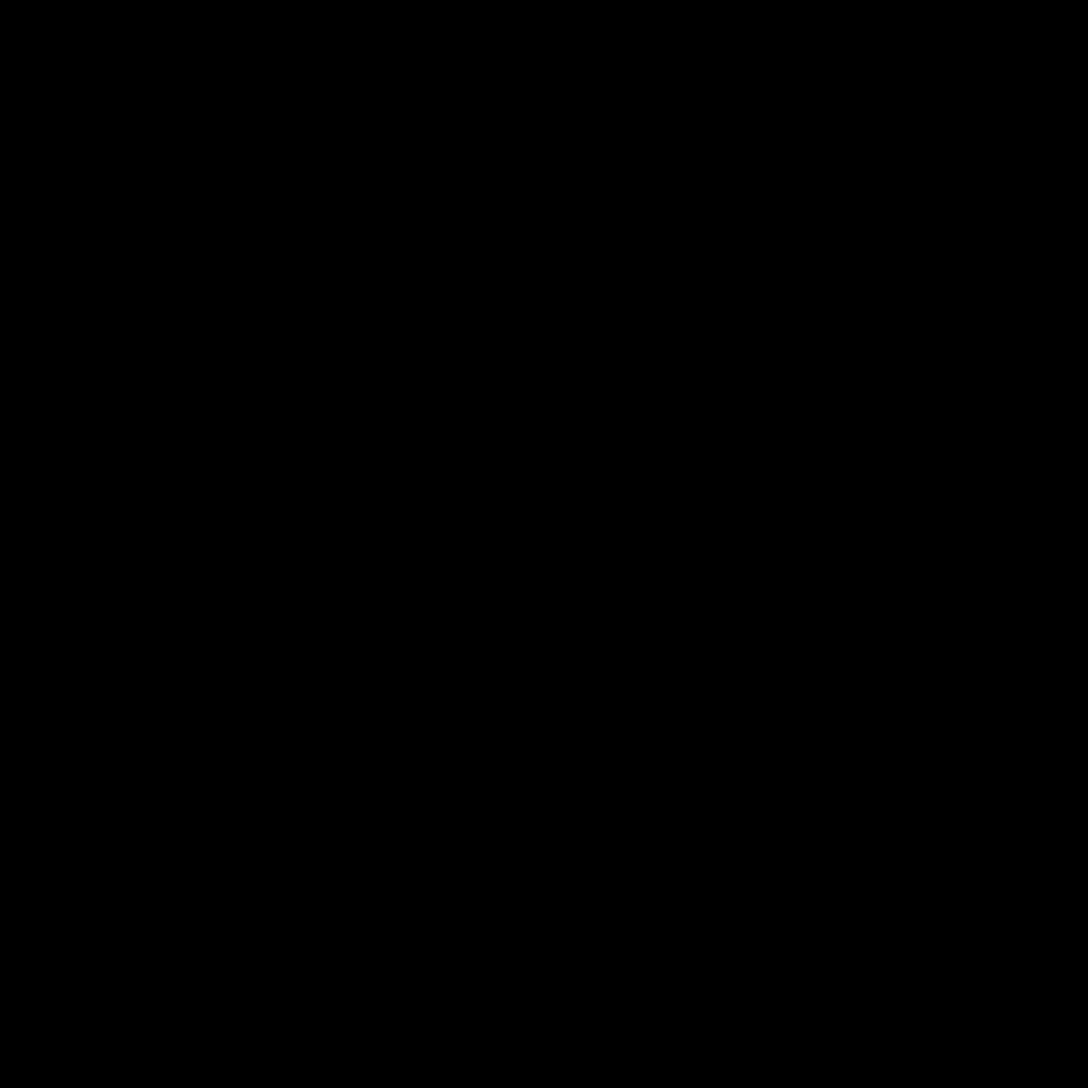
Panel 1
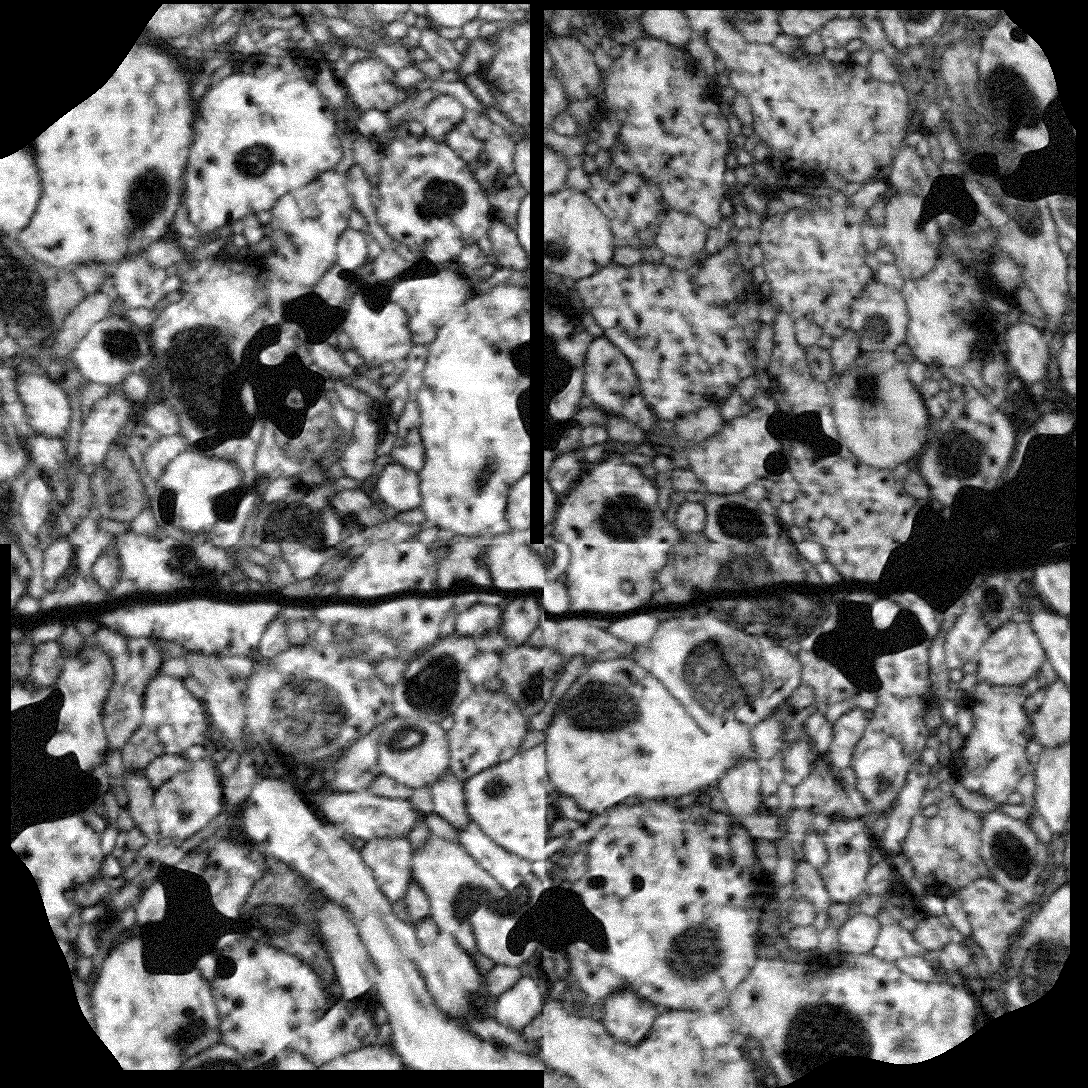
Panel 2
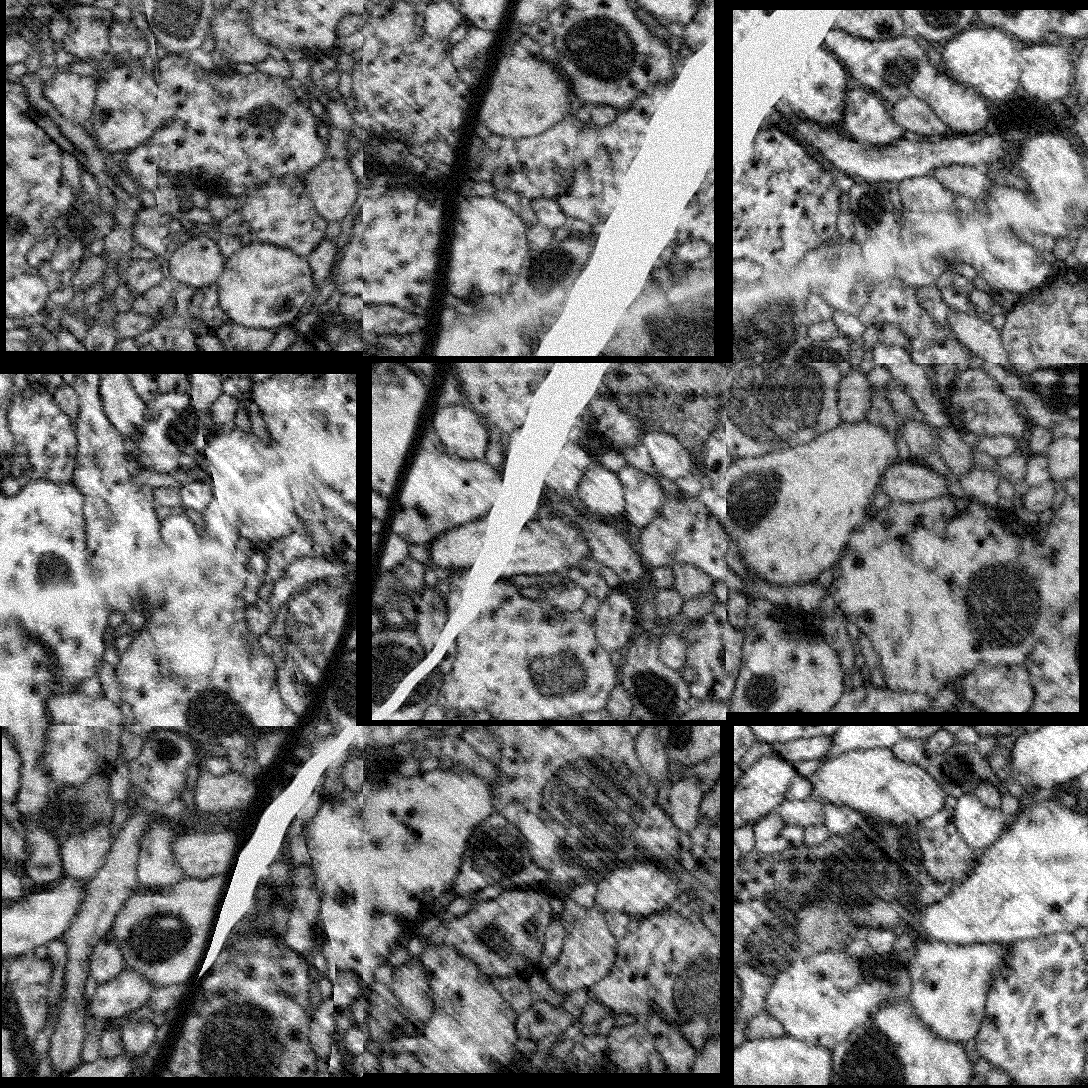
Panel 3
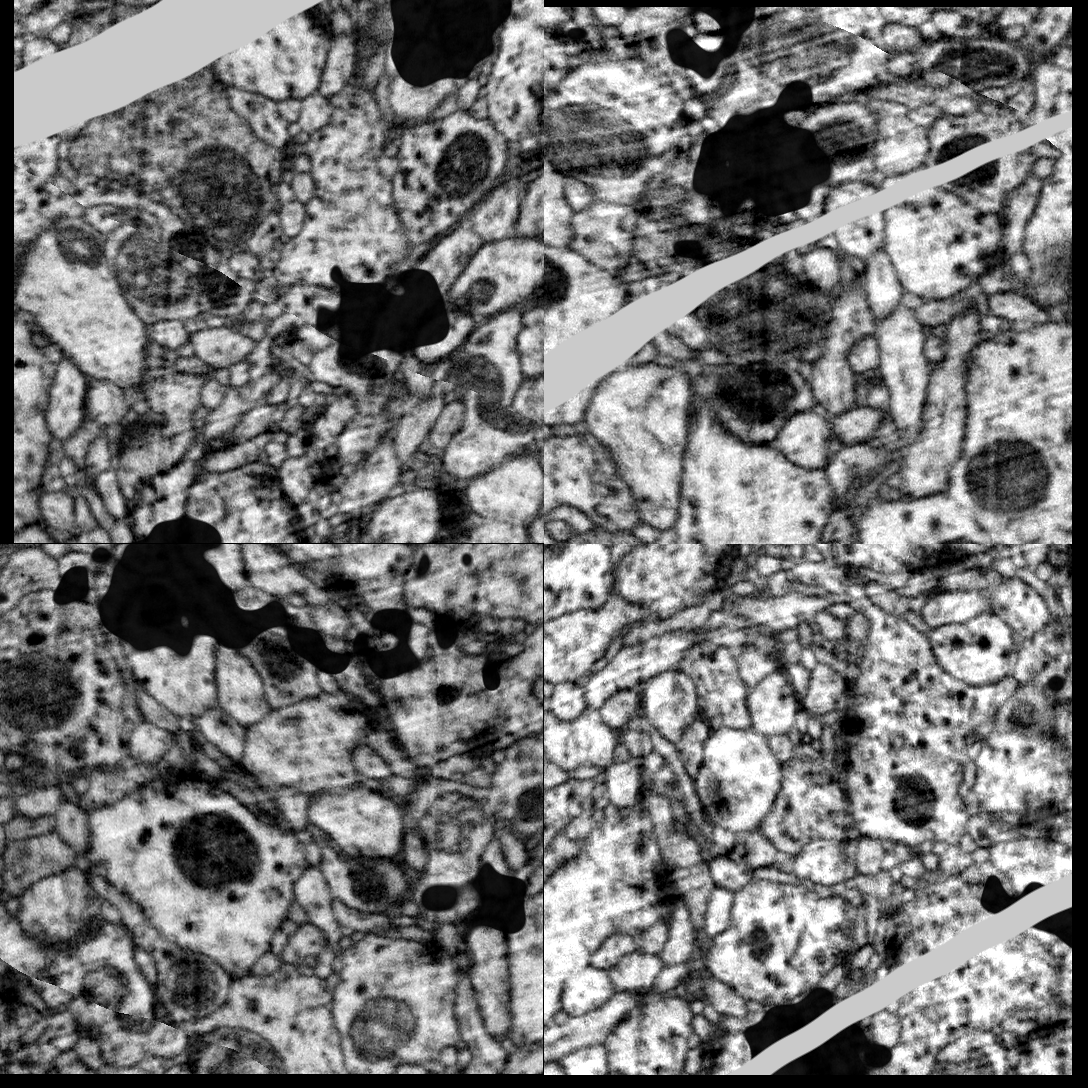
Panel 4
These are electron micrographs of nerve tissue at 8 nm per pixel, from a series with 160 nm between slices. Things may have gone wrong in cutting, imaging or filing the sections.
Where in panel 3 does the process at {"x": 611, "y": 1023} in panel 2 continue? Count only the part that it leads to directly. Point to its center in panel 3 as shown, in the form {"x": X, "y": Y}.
{"x": 1008, "y": 695}

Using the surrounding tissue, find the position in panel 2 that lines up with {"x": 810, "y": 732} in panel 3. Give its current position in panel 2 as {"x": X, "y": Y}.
{"x": 495, "y": 826}

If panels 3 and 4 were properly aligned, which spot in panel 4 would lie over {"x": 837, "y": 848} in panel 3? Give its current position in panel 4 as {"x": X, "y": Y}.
{"x": 763, "y": 279}

